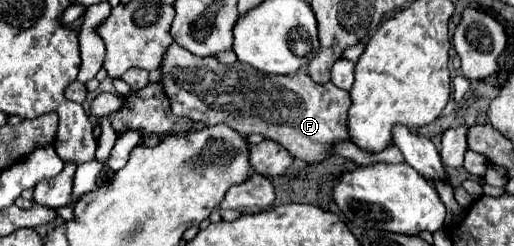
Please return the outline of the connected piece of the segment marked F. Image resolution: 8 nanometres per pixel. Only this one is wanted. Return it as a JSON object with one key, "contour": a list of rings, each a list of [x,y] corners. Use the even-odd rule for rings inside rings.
{"contour":[[[177,43],[169,47],[163,59],[161,81],[169,95],[171,111],[175,115],[183,115],[193,121],[203,121],[205,125],[227,123],[229,127],[235,127],[235,131],[247,135],[263,133],[267,139],[281,143],[283,147],[287,147],[287,151],[291,151],[291,155],[303,159],[305,163],[319,163],[325,159],[325,155],[331,153],[333,143],[349,141],[345,131],[345,121],[347,121],[347,111],[351,107],[351,99],[347,91],[334,86],[331,81],[317,84],[309,75],[300,72],[293,75],[265,75],[239,61],[231,65],[223,65],[213,57],[197,57],[187,49],[179,47]]]}

